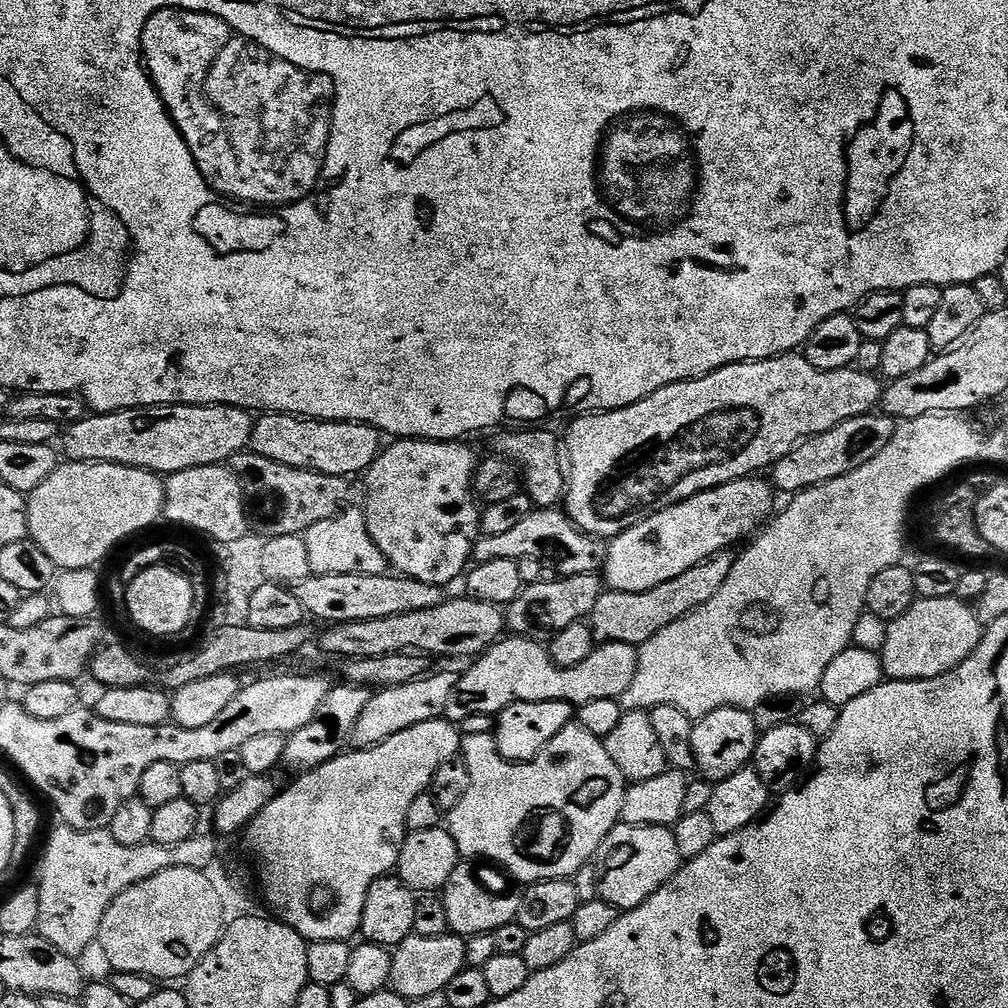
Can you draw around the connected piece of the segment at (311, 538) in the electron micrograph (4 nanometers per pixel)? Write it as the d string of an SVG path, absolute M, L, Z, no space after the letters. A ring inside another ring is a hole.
M359 507L341 510L334 518L326 518L326 522L314 522L308 531L303 533L307 553L310 556L312 572L317 576L326 574L378 574L385 575L389 571L390 562L378 550L374 538L370 538L370 530L366 526L366 518Z

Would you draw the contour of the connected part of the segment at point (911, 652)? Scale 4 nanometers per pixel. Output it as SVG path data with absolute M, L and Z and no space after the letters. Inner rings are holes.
M959 598L917 599L906 614L891 621L886 634L886 646L880 653L884 675L889 680L929 680L945 676L980 645L982 621L975 614L973 605Z

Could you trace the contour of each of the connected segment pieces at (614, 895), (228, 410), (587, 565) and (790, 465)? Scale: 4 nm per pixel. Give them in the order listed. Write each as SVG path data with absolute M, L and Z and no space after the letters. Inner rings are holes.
M623 822L610 830L594 857L594 863L600 879L599 899L621 910L642 906L642 902L670 882L682 866L678 842L674 842L671 828L634 826Z
M159 404L85 415L83 420L63 429L62 440L64 436L64 452L68 455L65 457L73 464L121 464L157 474L171 474L198 466L227 465L234 454L251 445L253 423L254 416L249 409L229 404Z
M559 507L536 508L520 525L512 527L509 531L493 536L481 536L472 551L472 560L476 564L494 562L494 558L510 558L517 561L527 556L540 556L547 544L560 548L561 577L581 576L587 572L596 574L604 567L605 541L591 536L589 532L583 532L570 519L567 511Z
M876 410L866 413L865 416L850 418L838 426L834 426L829 432L823 432L817 436L811 436L808 440L803 440L794 450L790 450L790 454L786 454L786 458L782 458L772 465L770 469L771 483L781 493L784 491L788 492L787 494L795 494L804 492L807 488L830 482L834 478L842 478L858 466L870 462L870 458L874 458L874 454L886 450L886 446L894 438L897 427L896 419L892 416L885 416Z

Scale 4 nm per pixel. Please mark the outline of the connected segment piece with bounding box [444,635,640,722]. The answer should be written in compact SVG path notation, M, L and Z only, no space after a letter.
M509 635L493 644L475 662L469 663L472 665L468 673L456 681L456 689L454 694L450 694L444 716L459 722L474 715L495 717L516 702L561 700L579 706L586 702L598 702L598 698L615 700L628 689L630 682L634 682L639 657L637 645L600 644L596 652L586 658L586 662L563 668L553 662L541 641Z

